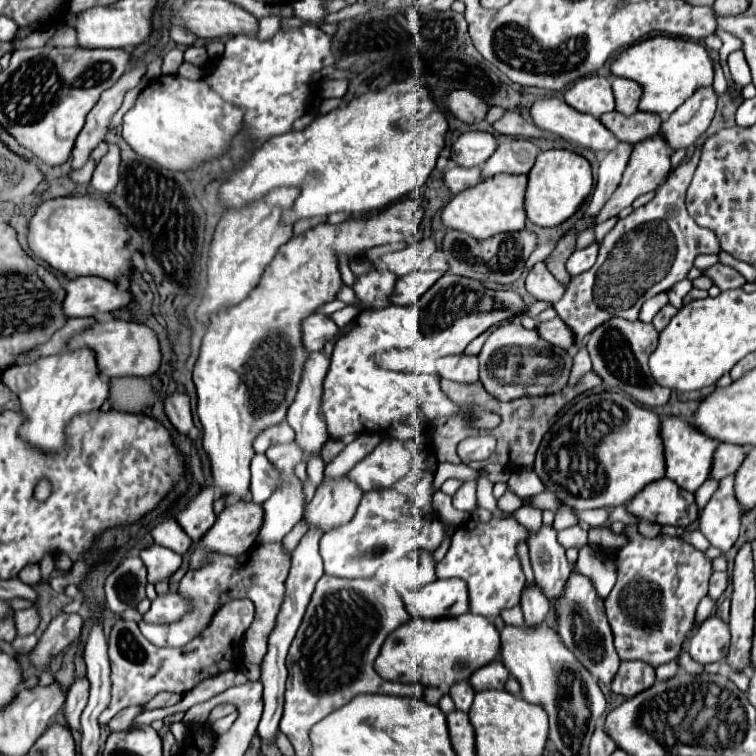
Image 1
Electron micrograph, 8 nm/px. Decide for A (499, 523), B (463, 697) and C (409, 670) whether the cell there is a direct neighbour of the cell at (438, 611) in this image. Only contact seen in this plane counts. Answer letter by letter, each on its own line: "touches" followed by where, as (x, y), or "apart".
A: touches (465, 585)
B: apart
C: touches (453, 616)

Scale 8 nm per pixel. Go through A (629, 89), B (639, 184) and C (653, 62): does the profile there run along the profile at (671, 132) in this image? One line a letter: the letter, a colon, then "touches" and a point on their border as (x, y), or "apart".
A: apart
B: touches (667, 142)
C: touches (687, 98)

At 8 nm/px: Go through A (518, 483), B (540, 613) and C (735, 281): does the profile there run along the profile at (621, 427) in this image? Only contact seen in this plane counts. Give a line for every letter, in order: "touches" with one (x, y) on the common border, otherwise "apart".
A: touches (539, 478)
B: apart
C: apart

